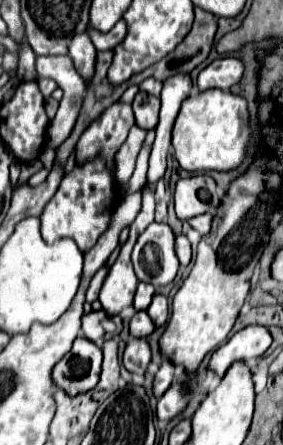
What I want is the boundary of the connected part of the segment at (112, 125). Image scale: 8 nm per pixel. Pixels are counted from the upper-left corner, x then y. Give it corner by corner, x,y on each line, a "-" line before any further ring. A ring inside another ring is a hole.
116,102
104,114
94,120
76,144
76,164
84,164
96,156
106,160
106,166
114,166
114,156
124,144
128,130
134,126
134,114
130,104

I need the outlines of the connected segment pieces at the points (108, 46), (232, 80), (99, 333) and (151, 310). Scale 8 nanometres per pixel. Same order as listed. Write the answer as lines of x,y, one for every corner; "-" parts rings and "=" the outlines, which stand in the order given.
120,20
120,22
118,22
110,32
106,32
106,34
94,32
94,28
90,28
90,26
88,26
86,32
90,34
90,40
94,42
94,46
96,46
98,50
112,50
112,48
116,48
116,46
124,40
124,36
126,36
126,24
124,24
124,20
=
234,56
218,58
198,74
198,88
200,90
208,90
208,88
230,90
240,80
242,70
244,66
238,58
=
90,312
90,314
86,314
86,316
82,318
82,330
84,330
86,338
92,340
92,342
96,342
98,346
100,346
102,342
106,342
106,340
118,336
118,334
122,332
122,328
124,328
122,318
120,318
120,316
112,316
114,328
112,328
112,330
106,330
104,318
106,318
106,312
=
156,294
152,298
152,304
148,306
148,316
152,318
152,322
156,326
164,326
166,324
166,320
168,320
168,300
166,300
166,296

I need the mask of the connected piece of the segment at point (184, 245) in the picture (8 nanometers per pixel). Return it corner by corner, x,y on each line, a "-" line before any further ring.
184,234
176,236
176,254
178,254
178,260
180,260
182,266
186,266
192,258
192,246
190,246
190,240

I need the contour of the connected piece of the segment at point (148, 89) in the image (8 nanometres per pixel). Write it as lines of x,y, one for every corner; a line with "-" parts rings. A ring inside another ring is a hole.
146,78
146,80
140,84
140,92
152,94
152,96
160,96
160,92
162,92
162,82
158,82
156,78

